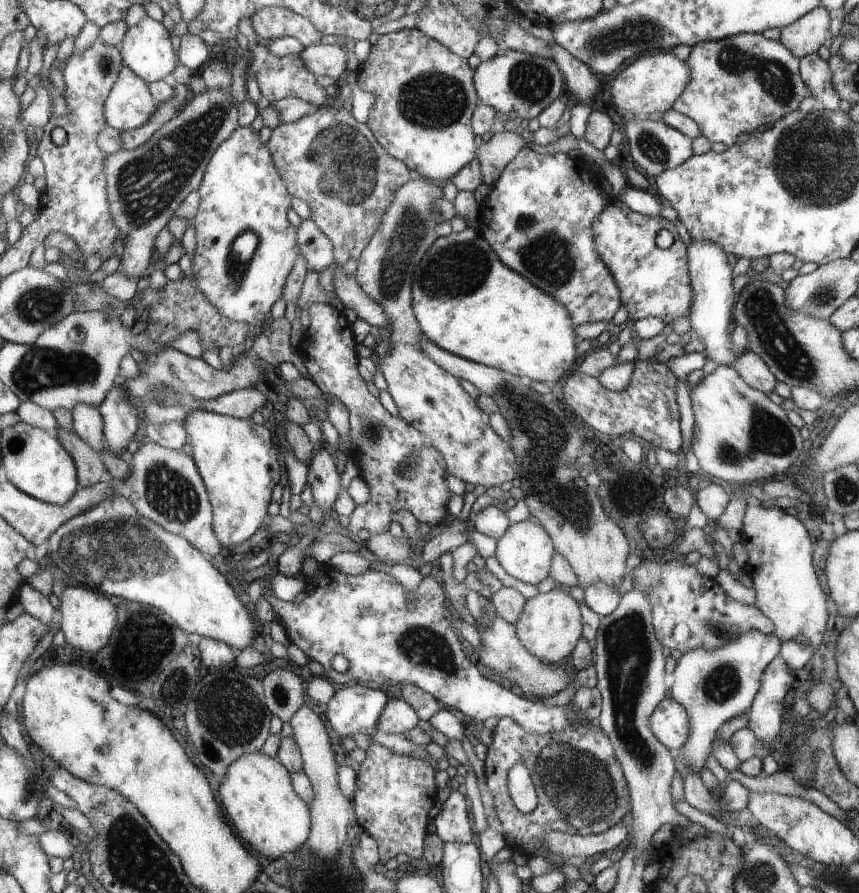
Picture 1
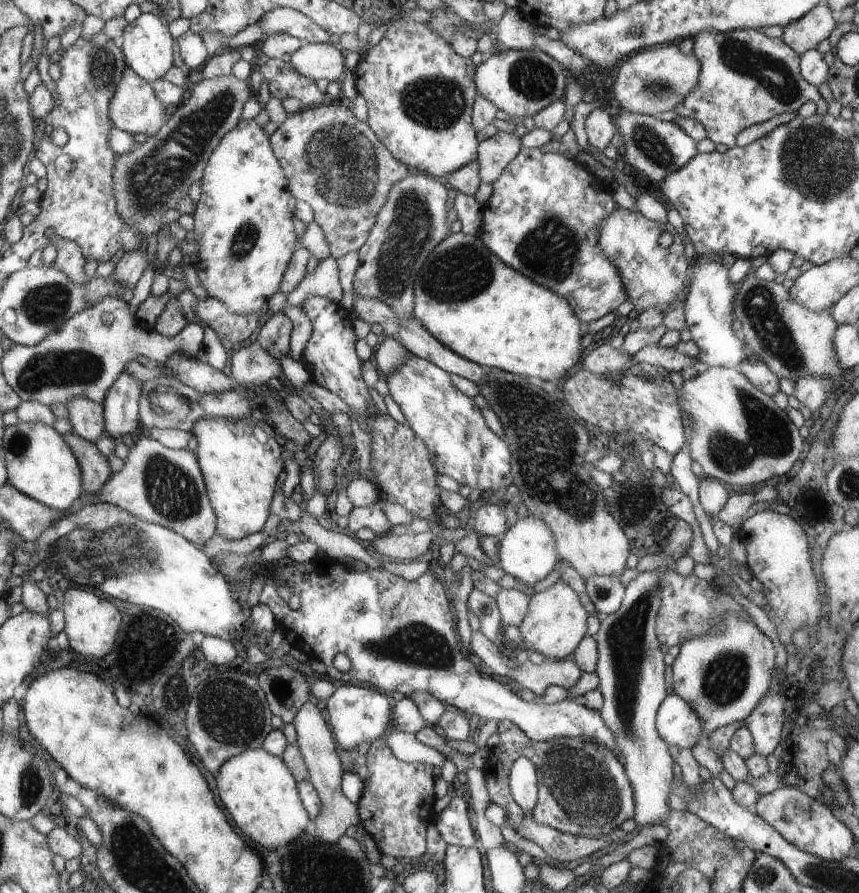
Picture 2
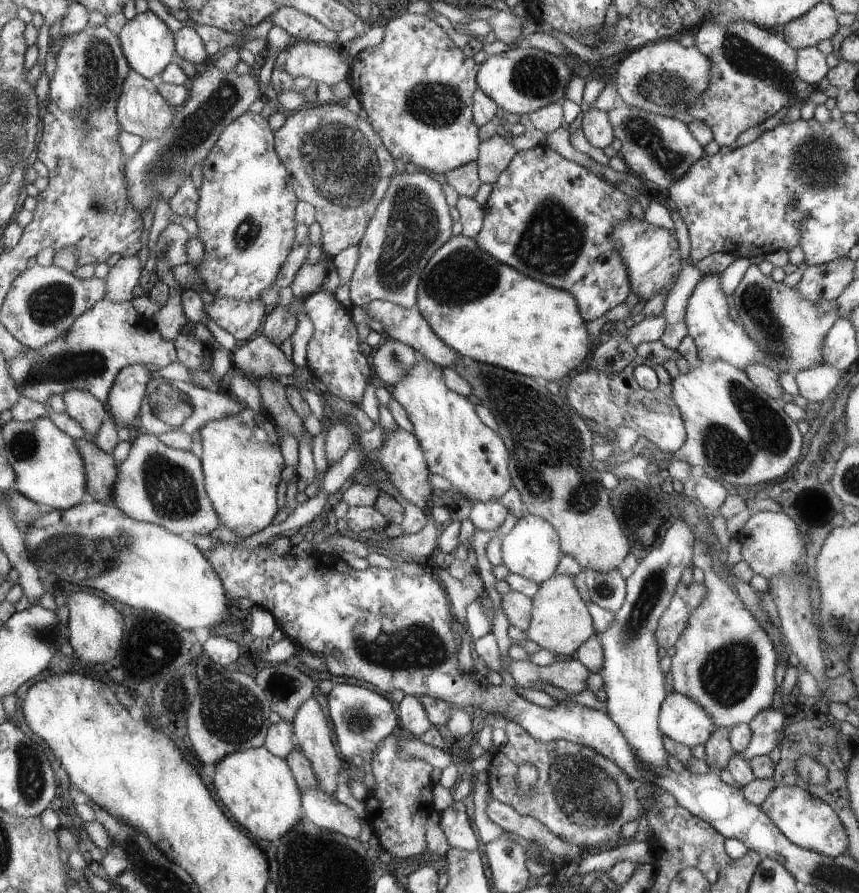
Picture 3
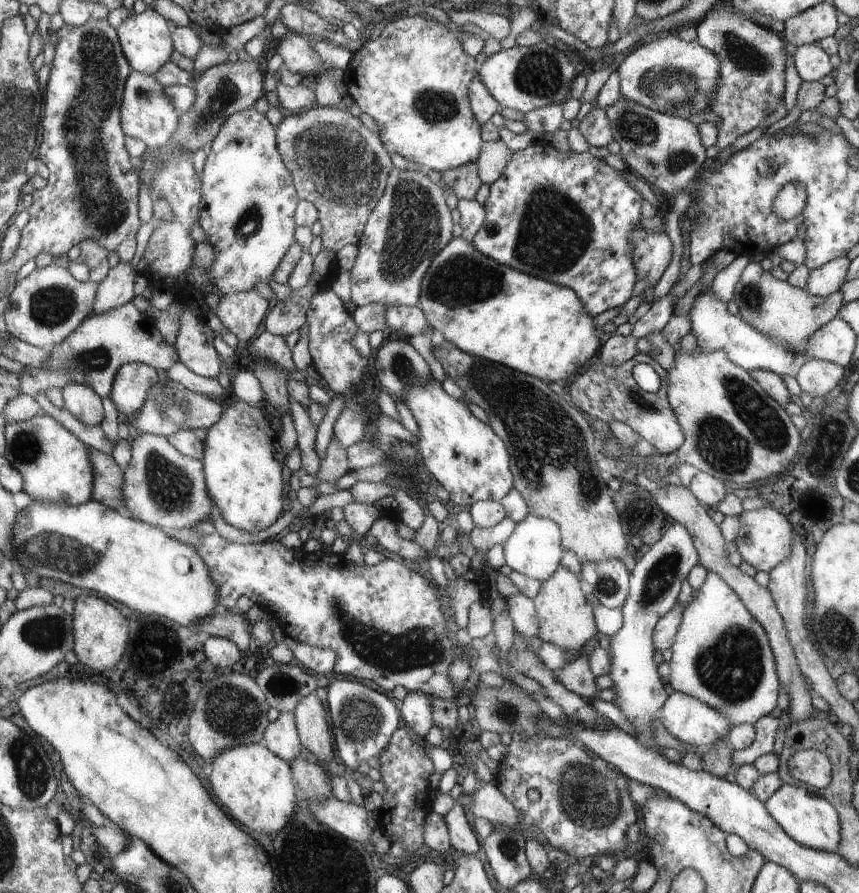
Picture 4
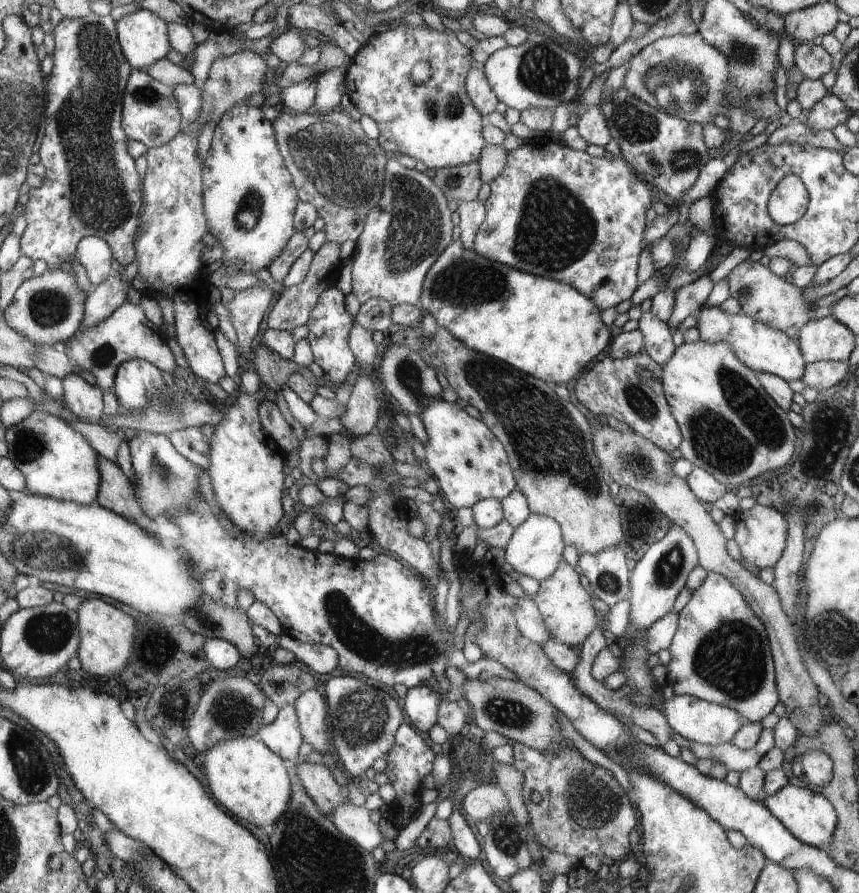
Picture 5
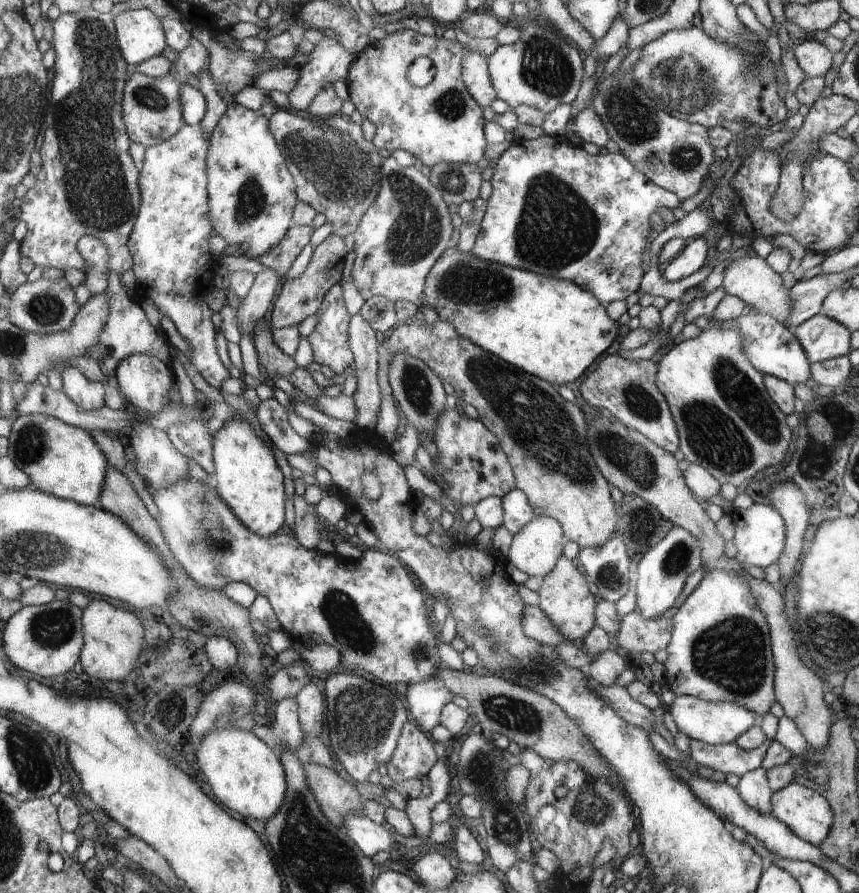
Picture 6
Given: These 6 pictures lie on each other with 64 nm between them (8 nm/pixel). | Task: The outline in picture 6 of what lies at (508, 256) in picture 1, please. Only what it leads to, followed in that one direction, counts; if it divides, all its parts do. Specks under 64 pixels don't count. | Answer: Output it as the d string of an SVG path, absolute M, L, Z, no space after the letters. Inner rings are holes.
M540 136L536 140L526 140L516 138L513 146L508 148L497 160L496 170L490 178L492 183L492 196L487 200L487 208L484 219L481 223L480 232L472 248L472 256L490 263L502 264L524 271L537 273L546 277L558 278L559 280L570 280L576 282L581 288L589 289L606 307L611 302L624 300L628 294L636 293L638 284L642 280L642 250L646 248L646 238L650 234L650 214L660 208L674 210L680 208L684 200L677 193L659 188L653 184L644 173L638 169L624 153L617 152L612 154L596 154L590 156L580 145L575 145L565 136Z

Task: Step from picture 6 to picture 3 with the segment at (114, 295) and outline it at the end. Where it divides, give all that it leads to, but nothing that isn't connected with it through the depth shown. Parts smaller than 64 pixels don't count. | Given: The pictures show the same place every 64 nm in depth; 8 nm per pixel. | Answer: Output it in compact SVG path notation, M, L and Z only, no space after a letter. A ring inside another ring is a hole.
M108 298L102 299L94 308L82 315L70 332L54 340L53 343L38 350L30 349L27 354L21 354L10 359L10 372L14 376L14 385L21 397L34 400L42 405L48 403L52 394L62 395L64 392L76 388L90 392L91 396L98 398L102 403L107 401L109 393L116 383L117 376L126 368L134 364L143 363L153 369L160 370L177 361L177 346L172 340L164 340L155 322L139 314L131 301L113 302Z

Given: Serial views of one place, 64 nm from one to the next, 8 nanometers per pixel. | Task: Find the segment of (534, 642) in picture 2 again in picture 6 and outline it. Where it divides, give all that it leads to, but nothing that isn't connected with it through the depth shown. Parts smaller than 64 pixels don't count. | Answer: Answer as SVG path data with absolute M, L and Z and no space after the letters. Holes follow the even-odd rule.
M565 556L558 560L557 567L544 576L544 582L537 591L540 597L539 608L546 614L553 626L558 628L562 636L572 640L572 644L580 645L588 632L594 628L597 620L594 620L594 608L596 607L596 596L588 590L588 584L582 574L576 572L576 568L566 560Z

